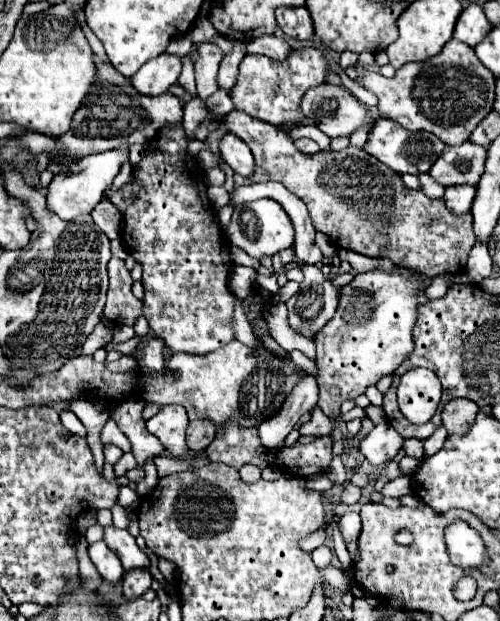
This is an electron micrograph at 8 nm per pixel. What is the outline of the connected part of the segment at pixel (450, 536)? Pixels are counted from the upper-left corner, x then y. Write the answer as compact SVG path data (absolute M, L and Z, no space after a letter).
M457 522L445 529L445 540L451 560L461 568L483 564L483 540L467 523Z

